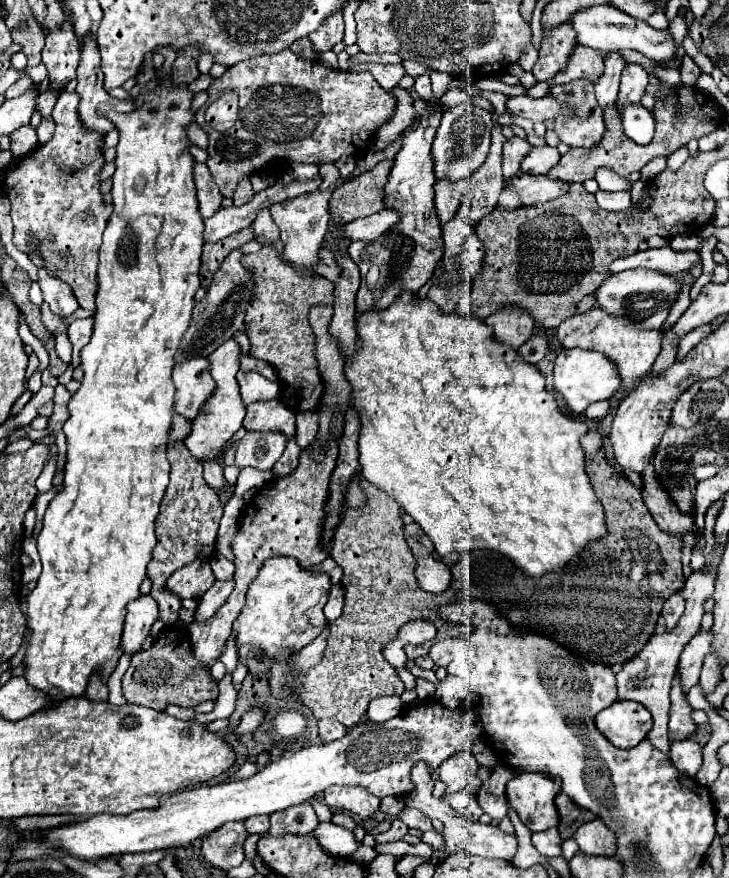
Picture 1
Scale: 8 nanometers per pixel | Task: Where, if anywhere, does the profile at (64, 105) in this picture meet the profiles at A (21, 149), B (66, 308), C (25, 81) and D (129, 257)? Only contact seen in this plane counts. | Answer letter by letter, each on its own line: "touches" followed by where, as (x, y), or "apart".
A: touches (26, 154)
B: touches (57, 277)
C: apart
D: touches (97, 258)

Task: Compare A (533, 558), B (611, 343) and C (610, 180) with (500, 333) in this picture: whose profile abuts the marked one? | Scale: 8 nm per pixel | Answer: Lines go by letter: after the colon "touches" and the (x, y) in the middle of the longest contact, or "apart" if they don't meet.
A: touches (497, 340)
B: apart
C: apart

